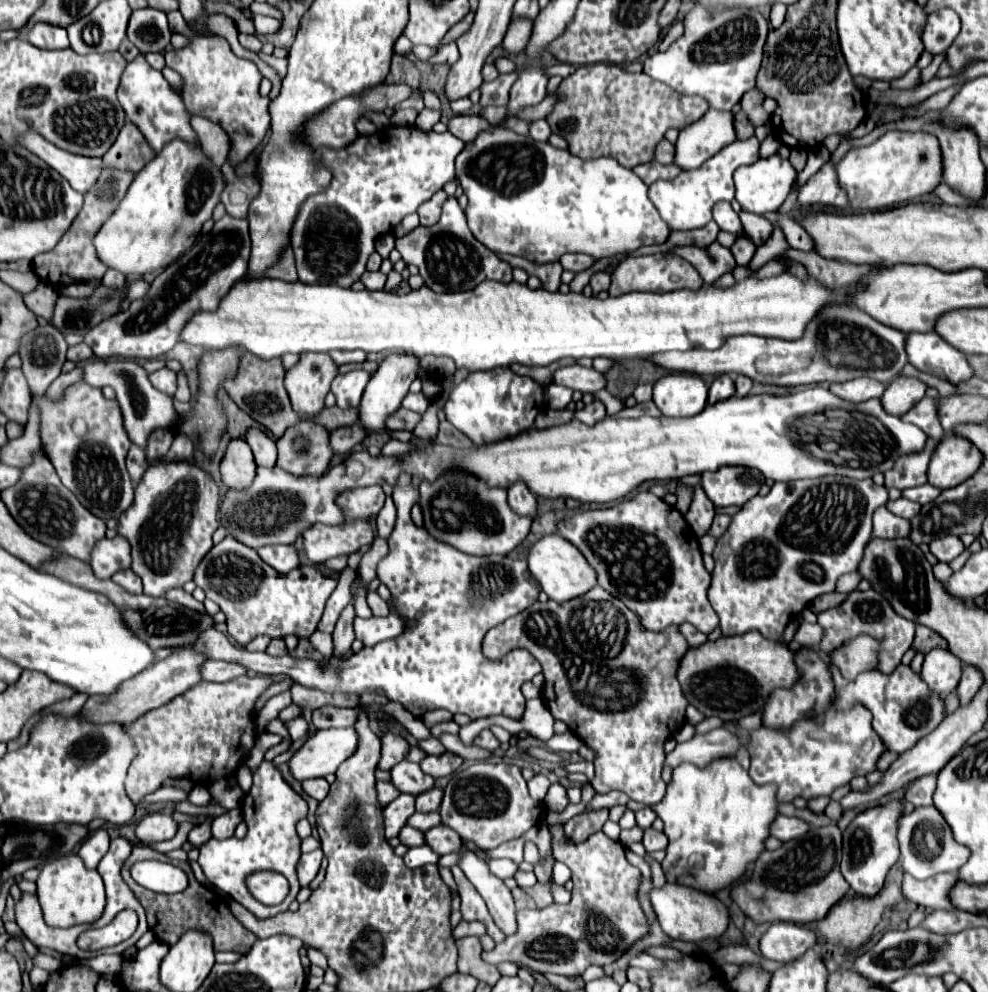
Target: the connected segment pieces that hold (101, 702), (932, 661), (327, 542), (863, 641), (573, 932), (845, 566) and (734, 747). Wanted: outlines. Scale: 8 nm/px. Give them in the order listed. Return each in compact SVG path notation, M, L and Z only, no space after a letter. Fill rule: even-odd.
M183 650L177 652L161 662L155 662L153 668L145 668L143 672L139 672L137 676L125 680L113 694L103 696L103 694L93 694L89 696L87 704L83 706L81 714L91 720L91 722L119 722L119 724L131 724L135 722L139 716L143 716L145 712L159 708L163 704L167 704L169 700L173 700L177 694L185 692L187 688L191 688L193 684L201 682L199 676L199 664L203 664L205 658L195 654L193 650Z
M933 648L923 662L921 678L937 692L947 694L957 688L963 662L945 648Z
M379 486L343 492L337 498L337 504L345 512L347 522L341 524L341 526L315 524L313 528L305 530L305 534L303 534L303 544L305 544L305 552L307 552L309 562L321 564L321 562L325 562L329 558L335 558L335 556L341 556L341 554L353 554L357 550L365 550L373 542L373 528L369 524L369 518L383 508L383 502L385 502L385 492Z
M859 634L857 640L843 642L841 648L835 648L831 652L831 662L845 680L853 680L857 674L877 668L879 648L881 644L873 636Z
M563 824L553 826L553 856L555 860L565 862L571 868L571 880L573 880L573 890L571 890L571 900L567 904L551 904L547 908L547 924L545 926L545 908L541 910L519 910L517 912L517 934L507 936L505 942L497 944L495 950L483 952L483 960L489 964L499 964L499 962L523 962L525 966L541 972L541 974L563 974L563 976L581 976L591 964L595 966L605 966L613 964L617 958L621 958L637 940L649 934L649 924L647 916L641 910L641 902L637 898L639 884L641 884L641 872L633 864L629 864L625 856L625 846L621 842L611 840L605 832L595 832L591 834L585 842L571 842L565 832Z
M823 476L815 480L775 482L767 496L755 496L745 504L741 512L733 516L729 530L719 538L713 550L715 570L711 574L707 598L721 620L719 626L723 636L757 630L769 640L787 644L783 640L787 622L817 596L833 592L841 574L857 570L863 548L871 540L871 516L875 508L883 506L887 500L887 488L877 486L871 478L855 480L845 476Z
M717 728L705 734L695 734L691 740L677 744L677 748L667 754L665 764L675 768L681 762L693 762L695 766L705 768L713 760L719 760L723 756L735 756L741 746L743 742L735 732Z

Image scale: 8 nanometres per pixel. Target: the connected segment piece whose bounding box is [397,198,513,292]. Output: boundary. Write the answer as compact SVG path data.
M449 198L445 202L441 220L433 228L419 226L413 232L397 238L397 250L401 252L401 258L405 264L415 264L419 268L421 278L425 280L425 286L429 286L435 292L463 292L471 290L483 280L497 280L497 282L511 282L513 268L499 260L487 246L477 242L477 238L471 234L465 214L461 212L455 198Z

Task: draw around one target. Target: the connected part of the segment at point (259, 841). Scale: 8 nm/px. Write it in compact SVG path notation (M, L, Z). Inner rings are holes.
M263 762L261 768L257 770L257 774L253 774L253 788L249 794L245 794L241 810L243 810L245 822L249 826L247 836L243 840L239 840L235 836L227 838L227 840L211 838L209 842L205 842L199 848L201 850L199 866L205 874L205 878L215 888L227 892L229 896L233 896L233 900L237 900L249 912L253 912L257 918L263 920L263 918L275 916L279 912L285 912L299 892L295 866L301 858L301 838L297 836L295 826L301 818L307 816L307 802L297 792L293 792L293 788L281 778L279 770L271 762ZM259 870L275 870L289 880L291 890L281 904L265 906L251 896L251 892L247 888L247 876L251 872L259 872Z

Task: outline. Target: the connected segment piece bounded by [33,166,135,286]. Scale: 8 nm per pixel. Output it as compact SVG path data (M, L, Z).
M103 166L101 176L85 194L85 204L83 204L79 216L73 220L73 224L63 234L63 238L57 242L57 248L33 258L35 274L43 282L49 282L53 286L69 286L69 284L77 284L77 282L87 282L87 280L95 278L95 274L107 272L107 266L97 256L97 250L93 246L93 238L99 232L99 228L103 226L103 222L117 210L119 202L125 198L125 192L131 186L133 178L135 178L135 174L129 170L117 170L117 168Z

